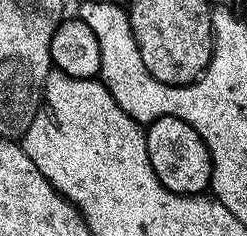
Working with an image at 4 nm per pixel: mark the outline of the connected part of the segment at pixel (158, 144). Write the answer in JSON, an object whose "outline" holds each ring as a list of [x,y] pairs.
{"outline":[[[159,117],[148,124],[144,132],[151,169],[155,169],[155,177],[159,177],[168,191],[176,195],[205,195],[210,190],[213,162],[203,137],[199,137],[187,121],[179,121],[179,117]]]}

